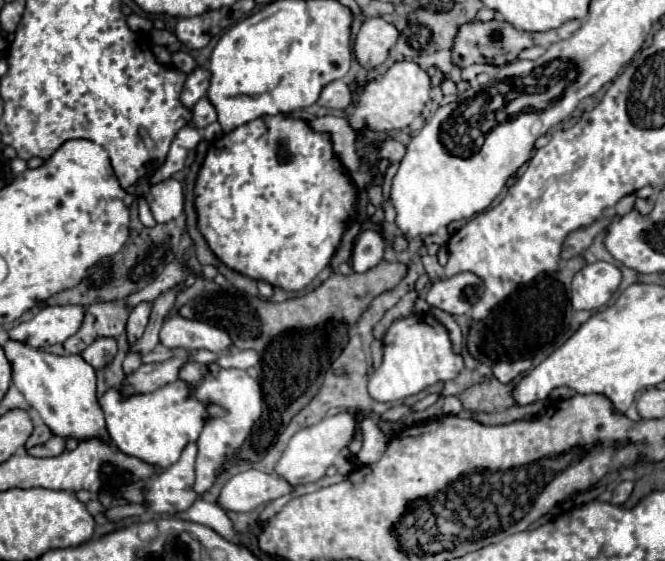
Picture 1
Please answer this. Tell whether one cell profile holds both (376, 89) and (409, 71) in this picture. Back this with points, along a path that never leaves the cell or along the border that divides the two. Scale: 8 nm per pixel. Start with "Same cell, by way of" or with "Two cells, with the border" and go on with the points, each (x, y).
Same cell, by way of (396, 83)

